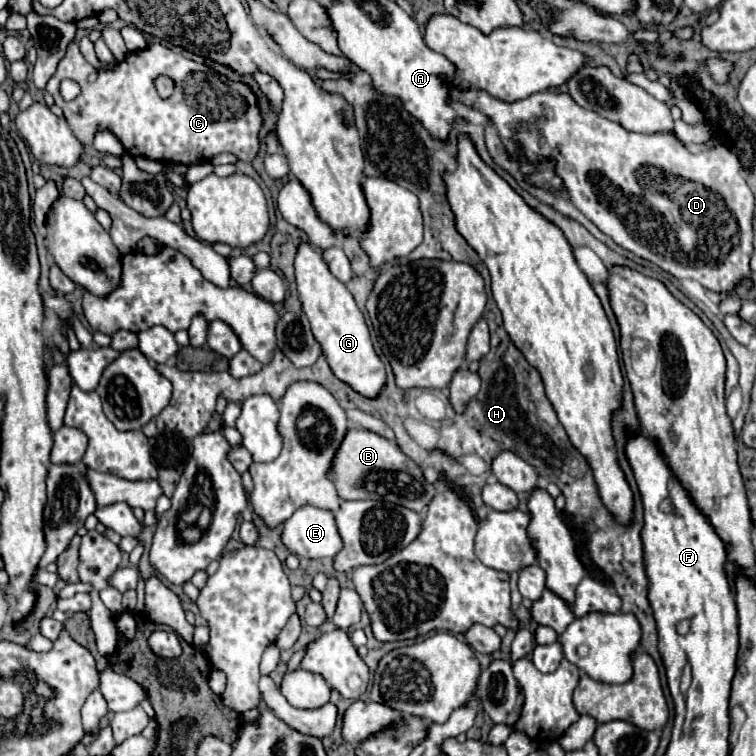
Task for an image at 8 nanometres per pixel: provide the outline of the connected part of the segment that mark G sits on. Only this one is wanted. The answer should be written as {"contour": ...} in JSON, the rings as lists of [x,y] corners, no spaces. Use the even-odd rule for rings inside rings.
{"contour":[[[302,242],[298,246],[294,266],[296,266],[296,284],[298,284],[302,308],[312,324],[312,332],[320,342],[324,356],[328,358],[332,372],[336,374],[336,378],[350,384],[356,392],[368,398],[378,396],[386,382],[386,370],[372,346],[368,326],[364,322],[360,308],[354,302],[354,296],[330,272],[328,264],[322,258],[322,252],[312,244]]]}

